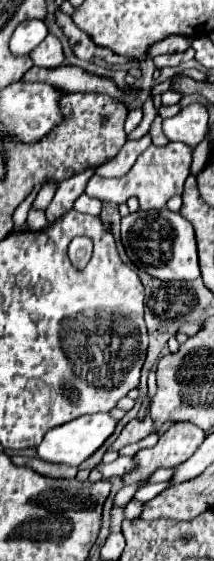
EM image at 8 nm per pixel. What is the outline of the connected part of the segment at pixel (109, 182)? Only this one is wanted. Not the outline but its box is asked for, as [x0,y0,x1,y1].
[85,143,193,211]

